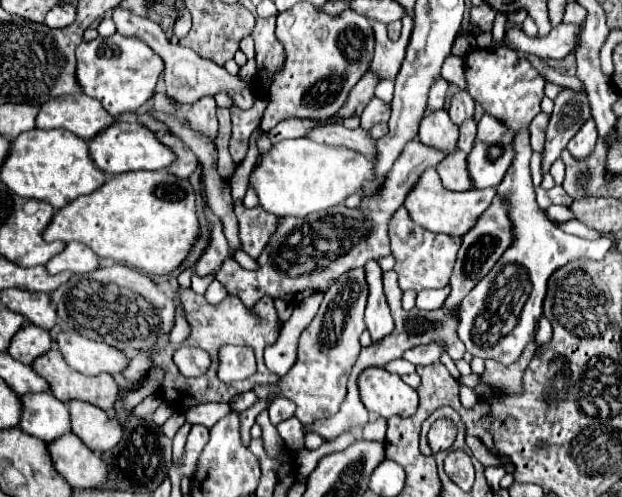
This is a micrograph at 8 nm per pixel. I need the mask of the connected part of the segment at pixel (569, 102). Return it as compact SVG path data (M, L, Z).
M564 88L554 98L554 112L546 130L546 150L542 156L542 170L548 172L550 164L560 158L570 138L590 118L590 102L586 94L578 94L572 88Z

